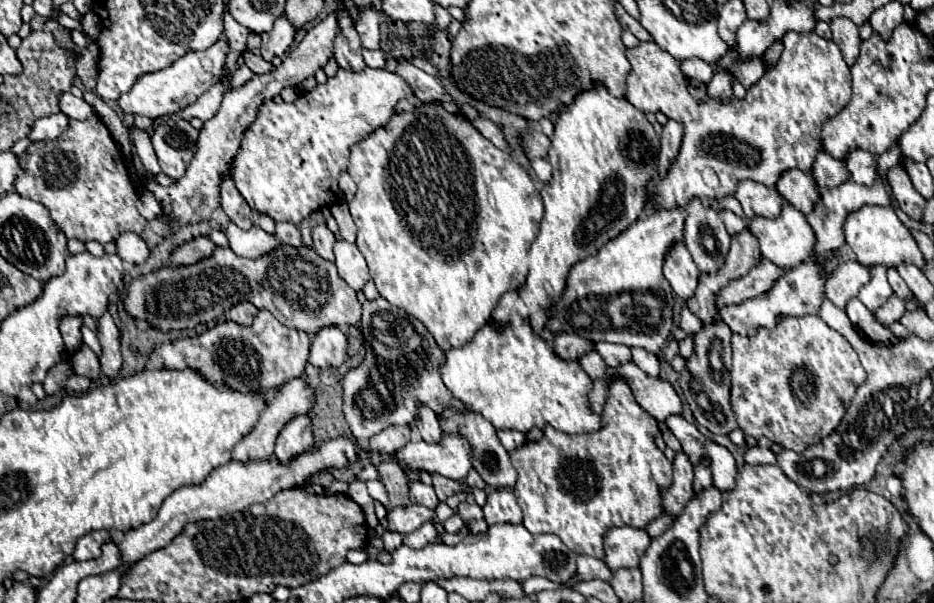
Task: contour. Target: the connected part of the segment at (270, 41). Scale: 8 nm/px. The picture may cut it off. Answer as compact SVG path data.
M282 14L282 18L278 18L278 22L274 22L274 28L266 34L262 34L262 58L264 52L268 50L272 56L284 56L290 48L290 44L294 42L296 36L296 26L286 18L286 14Z

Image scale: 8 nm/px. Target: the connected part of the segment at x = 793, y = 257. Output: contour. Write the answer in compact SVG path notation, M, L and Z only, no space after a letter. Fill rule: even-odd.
M786 204L782 206L782 214L778 218L750 218L748 230L758 238L760 254L782 268L794 268L802 262L806 262L812 254L814 246L814 232L806 222L806 216L798 212L794 206Z

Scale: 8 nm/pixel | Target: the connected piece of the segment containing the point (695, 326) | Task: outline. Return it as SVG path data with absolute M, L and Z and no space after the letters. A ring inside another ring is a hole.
M684 306L682 312L680 312L680 322L678 322L678 326L680 326L686 334L694 334L694 332L698 332L698 330L702 328L702 322Z

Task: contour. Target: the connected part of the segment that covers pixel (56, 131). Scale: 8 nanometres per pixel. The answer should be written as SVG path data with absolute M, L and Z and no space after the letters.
M58 112L58 114L50 114L50 116L42 116L38 120L34 120L28 140L36 142L36 140L54 140L58 138L68 126L68 116Z

